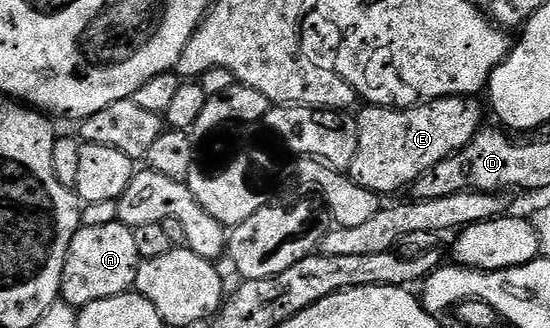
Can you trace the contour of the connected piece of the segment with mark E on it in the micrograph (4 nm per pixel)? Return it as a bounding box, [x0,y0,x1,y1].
[347,96,483,198]

